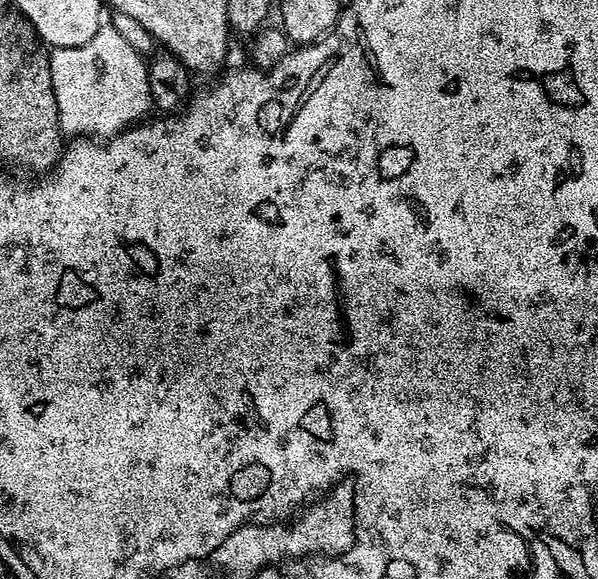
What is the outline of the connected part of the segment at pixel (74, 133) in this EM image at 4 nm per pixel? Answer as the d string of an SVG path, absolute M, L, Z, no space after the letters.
M102 26L86 46L53 48L48 57L58 102L60 131L68 138L111 138L143 121L153 107L148 64L111 26Z

